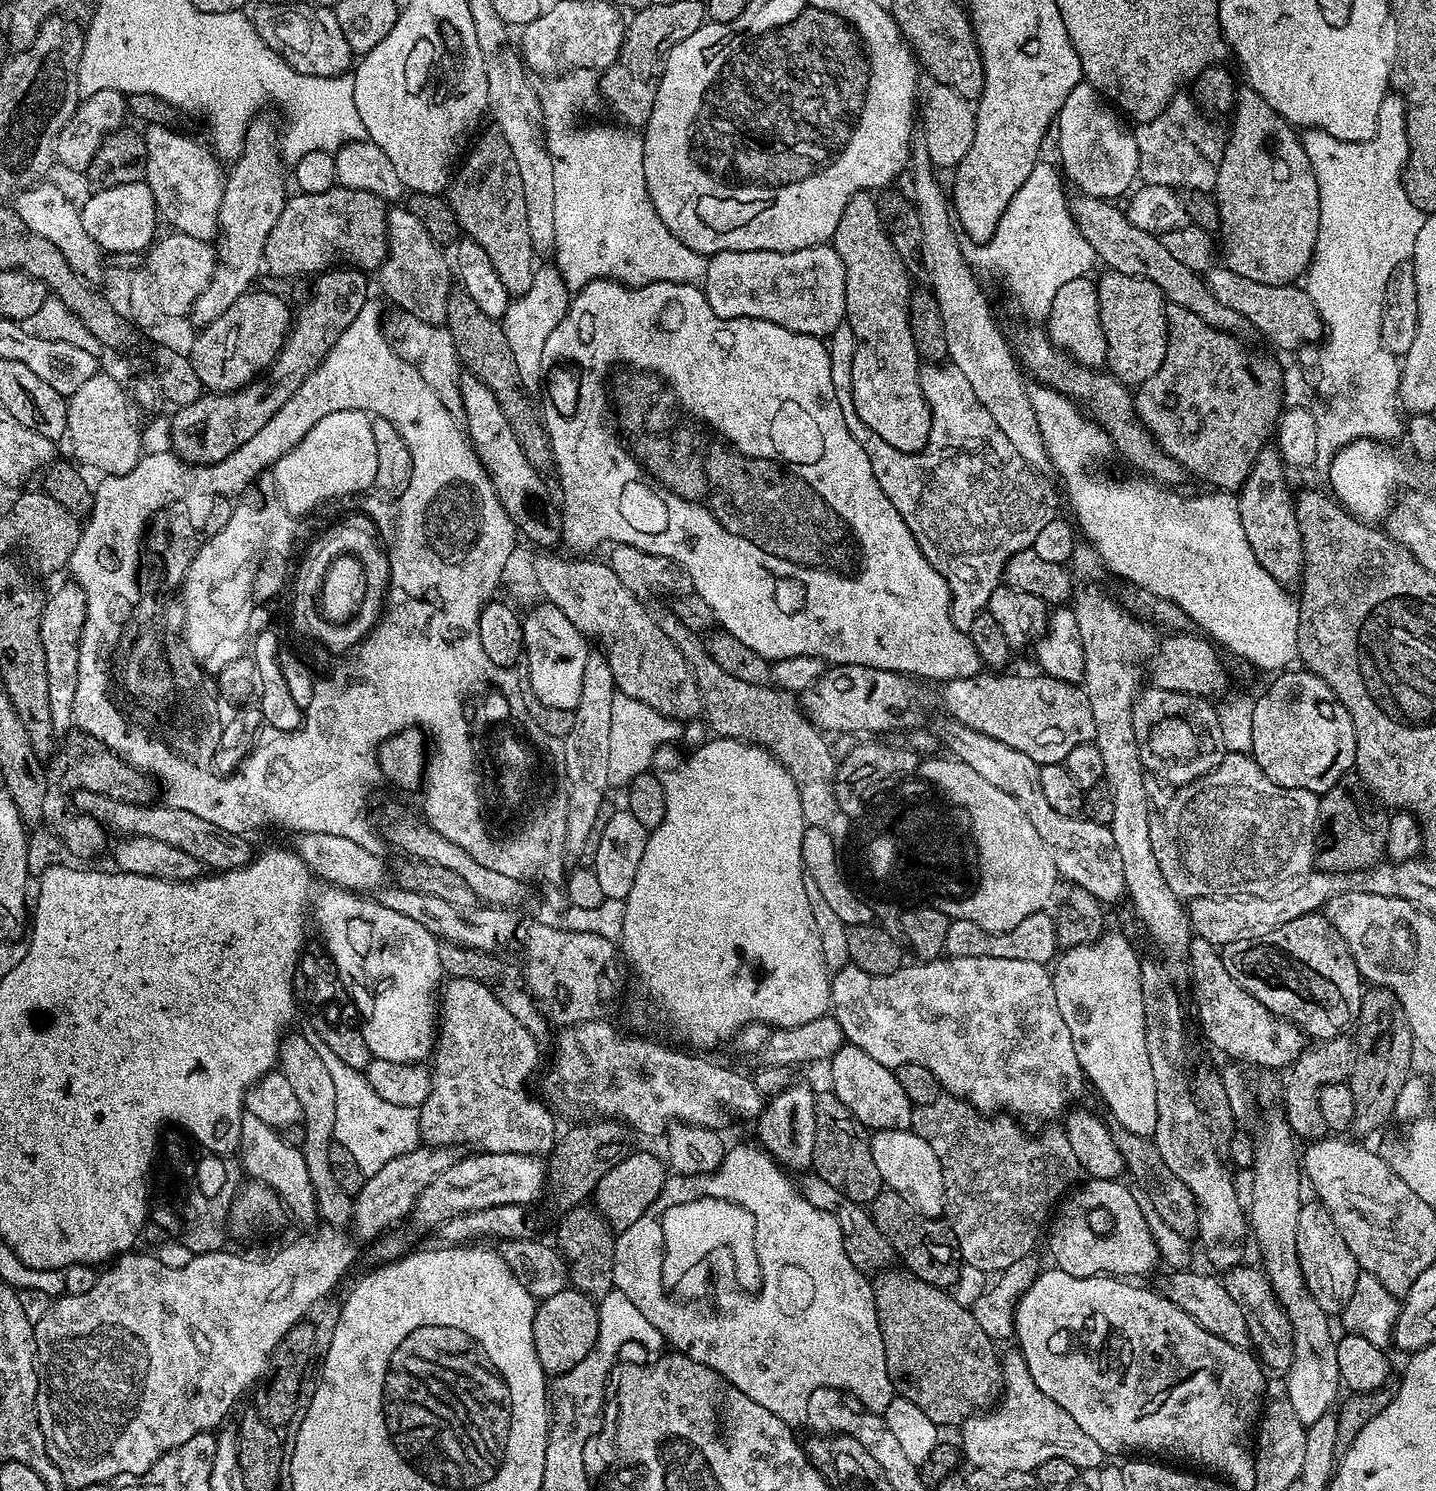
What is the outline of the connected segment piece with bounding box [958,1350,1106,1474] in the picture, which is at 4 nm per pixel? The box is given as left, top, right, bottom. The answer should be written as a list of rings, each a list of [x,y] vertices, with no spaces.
[[[1019,1350],[1003,1353],[1002,1395],[998,1403],[991,1410],[964,1421],[959,1432],[958,1444],[963,1459],[967,1463],[969,1460],[971,1467],[981,1472],[1032,1472],[1049,1458],[1066,1458],[1066,1462],[1078,1470],[1099,1469],[1105,1463],[1106,1449],[1098,1446],[1090,1434],[1085,1434],[1082,1426],[1078,1426],[1054,1398],[1042,1394],[1042,1390],[1034,1386],[1028,1363]]]

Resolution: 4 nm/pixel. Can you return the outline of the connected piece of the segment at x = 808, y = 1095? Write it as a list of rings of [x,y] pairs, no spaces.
[[[789,1083],[787,1088],[782,1089],[779,1094],[765,1103],[763,1112],[755,1121],[754,1127],[760,1135],[759,1147],[789,1173],[804,1174],[812,1168],[814,1134],[816,1133],[814,1122],[816,1097],[817,1093],[812,1092],[810,1085]]]

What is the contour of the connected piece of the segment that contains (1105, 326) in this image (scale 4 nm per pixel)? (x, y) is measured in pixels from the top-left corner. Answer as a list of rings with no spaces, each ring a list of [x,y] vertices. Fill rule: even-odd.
[[[1111,270],[1096,280],[1102,334],[1106,334],[1106,368],[1125,386],[1139,386],[1162,366],[1168,345],[1168,304],[1154,282]]]

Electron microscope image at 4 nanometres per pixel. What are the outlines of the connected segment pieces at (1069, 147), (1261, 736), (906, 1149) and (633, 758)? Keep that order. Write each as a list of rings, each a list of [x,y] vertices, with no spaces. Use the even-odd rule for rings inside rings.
[[[1082,82],[1074,86],[1074,90],[1070,90],[1070,98],[1066,98],[1058,117],[1058,128],[1060,124],[1058,164],[1063,175],[1067,179],[1069,176],[1080,187],[1077,189],[1083,195],[1101,198],[1116,198],[1112,196],[1120,195],[1123,197],[1133,187],[1132,179],[1135,181],[1140,171],[1140,155],[1135,135],[1124,129],[1123,122],[1125,123],[1091,84]]]
[[[1284,670],[1254,700],[1254,742],[1250,753],[1265,774],[1283,788],[1329,792],[1356,763],[1354,722],[1342,702],[1313,672]]]
[[[886,1130],[885,1132],[873,1131],[872,1153],[874,1166],[878,1166],[881,1181],[891,1191],[902,1194],[914,1210],[923,1216],[933,1218],[943,1217],[944,1214],[944,1183],[942,1182],[942,1166],[938,1166],[938,1154],[918,1138],[918,1134],[902,1130]]]
[[[623,694],[615,695],[610,721],[609,785],[626,786],[634,778],[638,778],[638,774],[649,771],[656,751],[676,742],[672,740],[679,738],[680,728],[681,725],[671,716],[663,716],[642,701]]]

